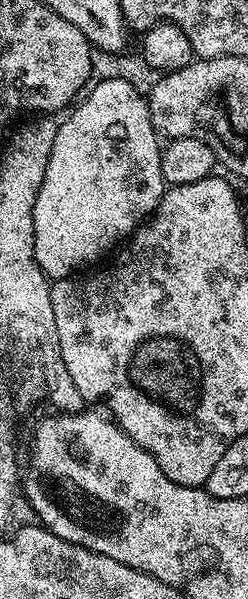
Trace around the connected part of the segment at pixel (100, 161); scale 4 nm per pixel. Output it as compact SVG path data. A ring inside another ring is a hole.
M113 76L110 80L101 80L97 85L95 84L84 93L84 96L86 95L85 101L83 101L83 96L80 103L68 113L70 116L65 121L63 119L60 121L55 134L55 146L51 146L51 158L47 162L47 174L43 174L43 186L39 186L39 198L35 198L35 210L33 211L33 225L35 226L33 253L37 259L37 265L45 271L45 275L50 281L68 280L70 276L96 265L98 263L96 260L104 252L110 251L109 253L112 253L122 241L132 236L133 231L141 227L157 211L157 204L161 201L161 195L165 193L167 187L163 178L163 170L161 169L162 145L159 143L157 131L154 130L153 123L149 117L148 99L131 81L124 80L121 76Z

